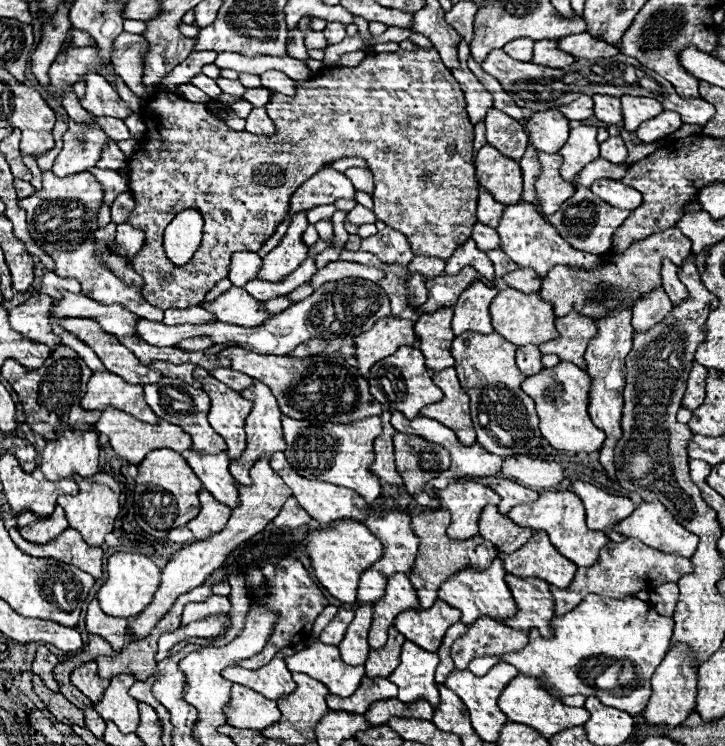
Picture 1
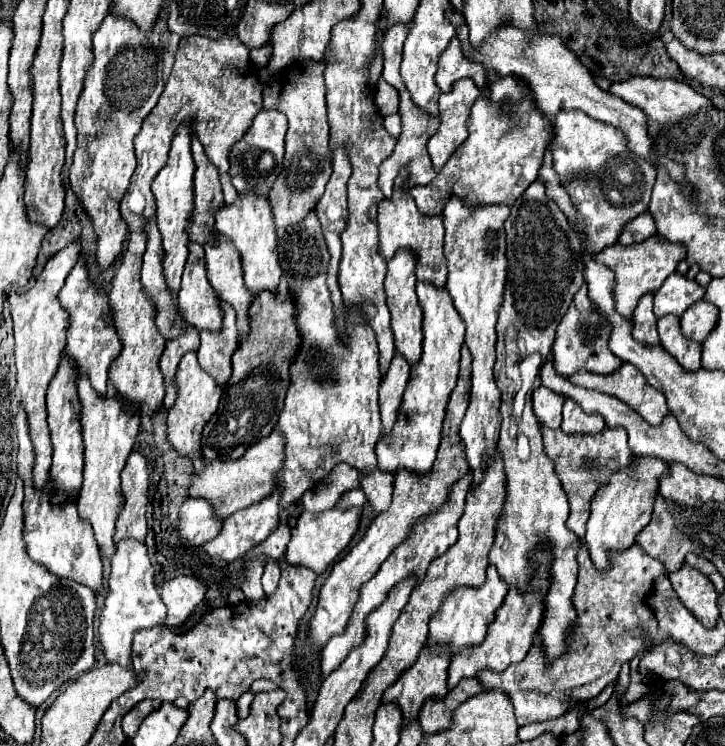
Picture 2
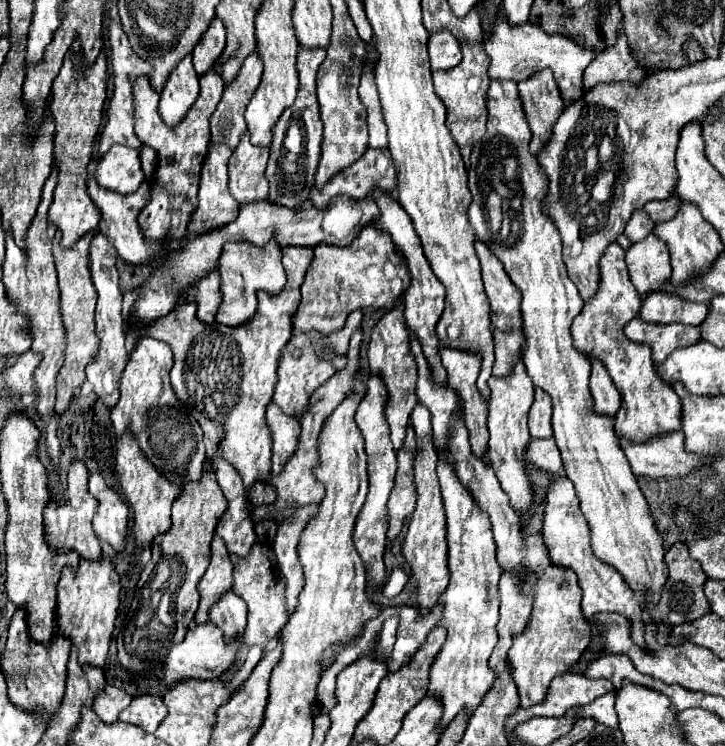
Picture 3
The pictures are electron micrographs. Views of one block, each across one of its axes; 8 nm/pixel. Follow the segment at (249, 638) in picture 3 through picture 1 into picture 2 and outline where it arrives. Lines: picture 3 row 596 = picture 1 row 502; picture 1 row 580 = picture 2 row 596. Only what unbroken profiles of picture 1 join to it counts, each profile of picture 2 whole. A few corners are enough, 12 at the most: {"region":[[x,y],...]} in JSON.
{"region":[[192,576],[162,584],[164,626],[184,624],[204,602],[206,588]]}

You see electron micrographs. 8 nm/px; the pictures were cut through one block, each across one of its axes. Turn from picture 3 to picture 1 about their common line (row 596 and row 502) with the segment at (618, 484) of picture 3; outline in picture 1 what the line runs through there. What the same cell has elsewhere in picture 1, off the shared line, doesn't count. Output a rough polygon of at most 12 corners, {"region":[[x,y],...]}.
{"region":[[642,502],[614,530],[690,558],[698,536],[660,502]]}

